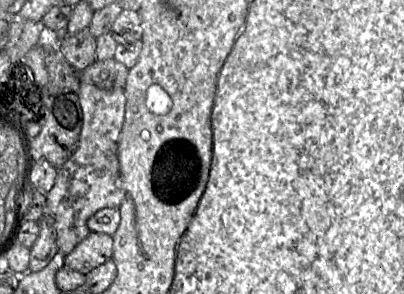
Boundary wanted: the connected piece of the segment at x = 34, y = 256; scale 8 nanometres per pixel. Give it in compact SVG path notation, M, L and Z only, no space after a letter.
M44 213L37 222L40 231L37 239L30 248L28 267L30 272L42 270L58 252L54 218L52 215Z

